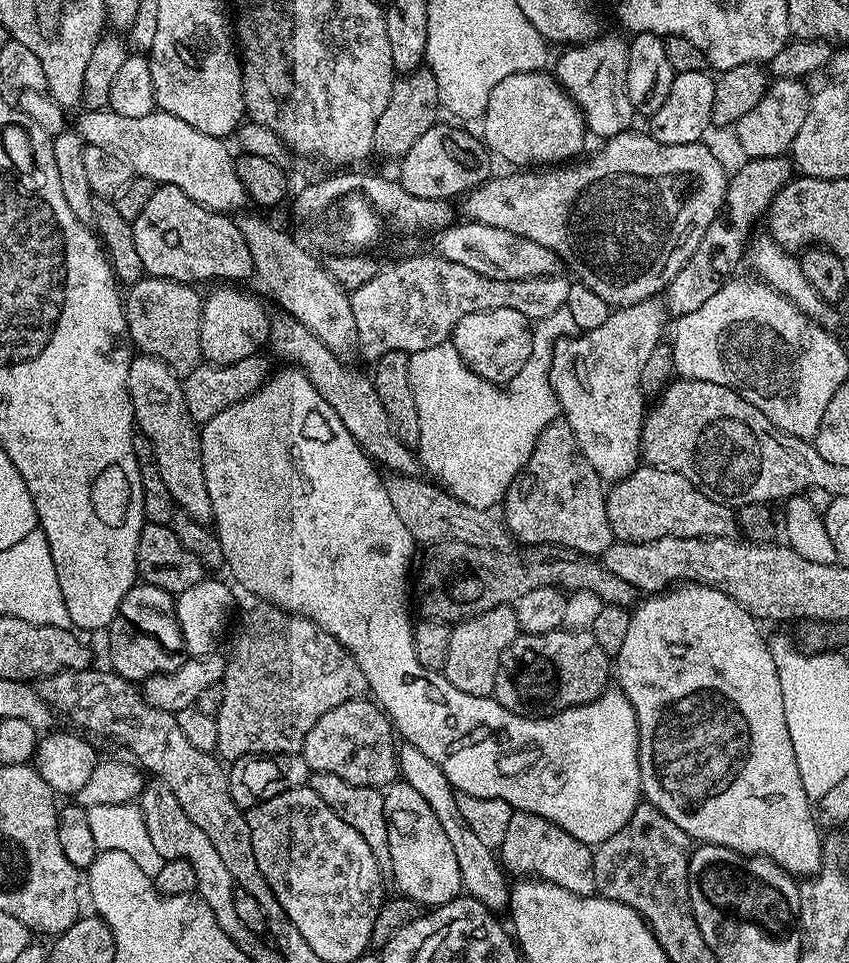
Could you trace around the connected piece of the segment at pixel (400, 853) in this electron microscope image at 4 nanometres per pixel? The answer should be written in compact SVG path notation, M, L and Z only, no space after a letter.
M396 782L384 792L384 813L390 834L390 862L394 862L391 879L399 891L425 906L439 906L461 895L462 885L454 846L446 839L442 822L434 818L430 802L414 786Z

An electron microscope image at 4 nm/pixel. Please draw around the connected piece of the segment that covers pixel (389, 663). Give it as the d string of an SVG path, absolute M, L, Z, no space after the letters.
M284 366L281 372L273 371L264 385L254 394L247 396L242 402L230 405L226 410L214 414L200 428L200 449L202 450L202 470L206 474L206 490L210 490L210 502L212 503L212 519L214 531L222 542L224 562L227 571L232 571L232 576L248 592L253 592L261 601L273 604L275 608L285 608L296 616L307 616L313 620L322 630L326 630L338 641L348 653L362 666L362 674L366 674L369 693L374 697L375 703L383 708L388 719L392 721L393 729L399 737L409 744L418 746L434 766L446 774L446 778L452 783L457 793L465 792L474 798L498 798L506 802L517 812L529 812L538 814L566 830L566 834L574 834L578 842L589 846L595 846L606 842L630 822L630 818L636 813L636 807L642 802L640 791L640 735L638 734L638 722L636 711L626 698L626 694L619 687L609 687L596 700L588 704L581 704L578 708L567 708L561 712L551 713L543 718L539 716L519 716L506 706L502 706L492 696L471 696L462 694L443 674L443 671L435 672L426 670L418 662L418 654L414 654L414 638L411 636L414 627L414 616L408 613L408 584L410 588L410 576L408 571L413 571L412 555L418 548L417 541L413 540L410 530L398 518L394 506L390 506L390 494L386 494L384 485L385 477L378 471L377 465L354 442L350 430L334 414L334 406L318 394L314 382L304 371L295 366Z

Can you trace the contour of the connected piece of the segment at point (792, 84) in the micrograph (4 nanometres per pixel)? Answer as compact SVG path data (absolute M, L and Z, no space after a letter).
M773 79L768 85L766 94L758 106L753 106L741 120L734 125L736 140L740 143L743 154L749 160L758 158L774 158L791 153L794 138L798 138L798 130L802 122L806 122L806 114L810 110L813 93L808 92L807 83L803 79Z

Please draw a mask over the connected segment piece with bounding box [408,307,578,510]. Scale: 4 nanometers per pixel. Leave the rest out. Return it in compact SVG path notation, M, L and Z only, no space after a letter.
M568 308L554 310L549 316L539 317L532 329L532 353L526 358L526 366L514 374L505 388L489 384L466 366L451 342L430 346L430 350L418 350L408 358L410 370L410 390L414 390L414 402L418 406L418 426L420 442L418 460L429 472L433 481L439 482L445 492L466 502L466 506L492 510L504 498L504 491L514 482L514 478L526 466L536 445L538 434L561 415L560 403L550 386L550 366L552 351L557 340L577 335L574 317Z

